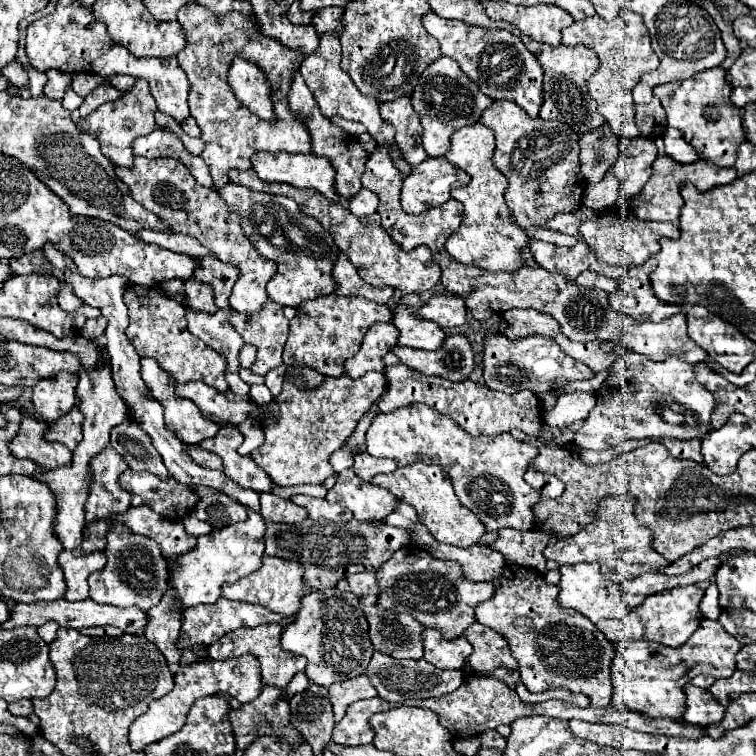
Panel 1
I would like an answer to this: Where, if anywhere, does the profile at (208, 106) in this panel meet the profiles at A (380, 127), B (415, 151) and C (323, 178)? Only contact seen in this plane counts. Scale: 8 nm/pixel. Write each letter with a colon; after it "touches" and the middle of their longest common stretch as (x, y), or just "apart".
A: touches (301, 62)
B: apart
C: touches (277, 151)

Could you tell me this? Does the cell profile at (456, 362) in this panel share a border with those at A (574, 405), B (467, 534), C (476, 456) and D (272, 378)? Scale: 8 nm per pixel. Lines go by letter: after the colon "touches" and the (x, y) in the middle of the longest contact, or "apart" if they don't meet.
A: apart
B: apart
C: apart
D: apart

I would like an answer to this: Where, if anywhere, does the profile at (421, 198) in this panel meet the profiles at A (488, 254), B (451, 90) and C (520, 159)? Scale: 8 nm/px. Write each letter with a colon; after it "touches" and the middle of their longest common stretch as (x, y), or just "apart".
A: touches (463, 171)
B: touches (436, 156)
C: apart

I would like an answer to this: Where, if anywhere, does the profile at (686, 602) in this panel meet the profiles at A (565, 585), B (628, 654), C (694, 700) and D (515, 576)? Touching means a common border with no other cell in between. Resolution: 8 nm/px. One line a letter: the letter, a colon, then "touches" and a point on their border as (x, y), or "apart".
A: touches (614, 618)
B: touches (663, 643)
C: apart
D: touches (604, 635)

